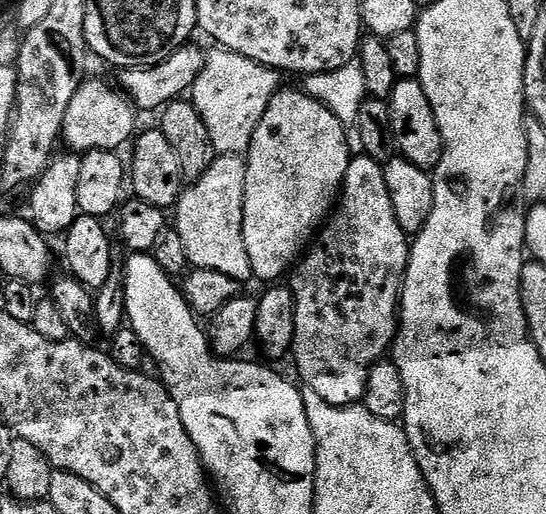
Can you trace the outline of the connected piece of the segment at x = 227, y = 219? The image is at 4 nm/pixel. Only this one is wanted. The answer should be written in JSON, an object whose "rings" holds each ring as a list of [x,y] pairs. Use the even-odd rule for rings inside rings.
{"rings":[[[218,155],[209,170],[201,178],[193,180],[178,198],[178,224],[176,230],[184,241],[191,268],[215,270],[239,281],[249,280],[252,265],[248,261],[248,249],[244,245],[244,197],[246,196],[246,160],[240,155]]]}

